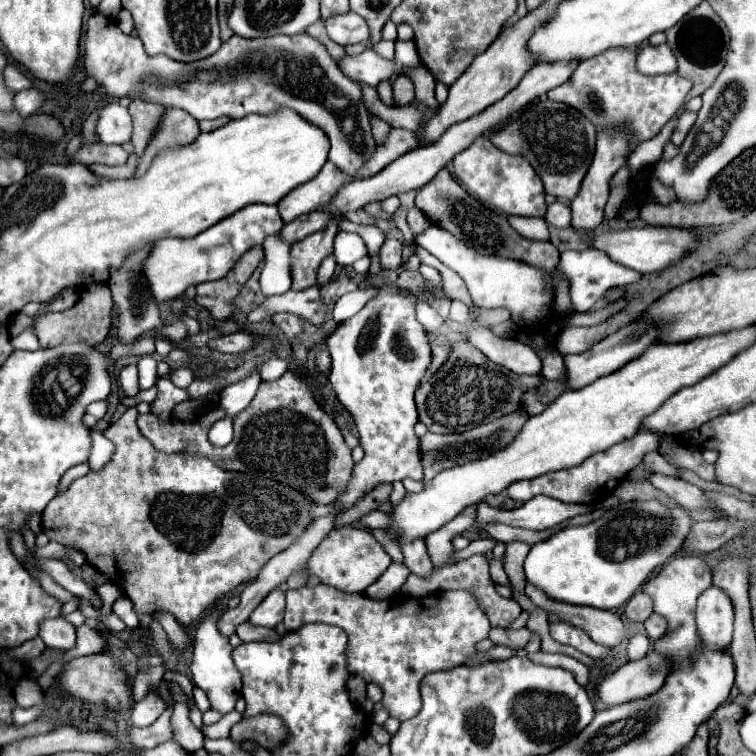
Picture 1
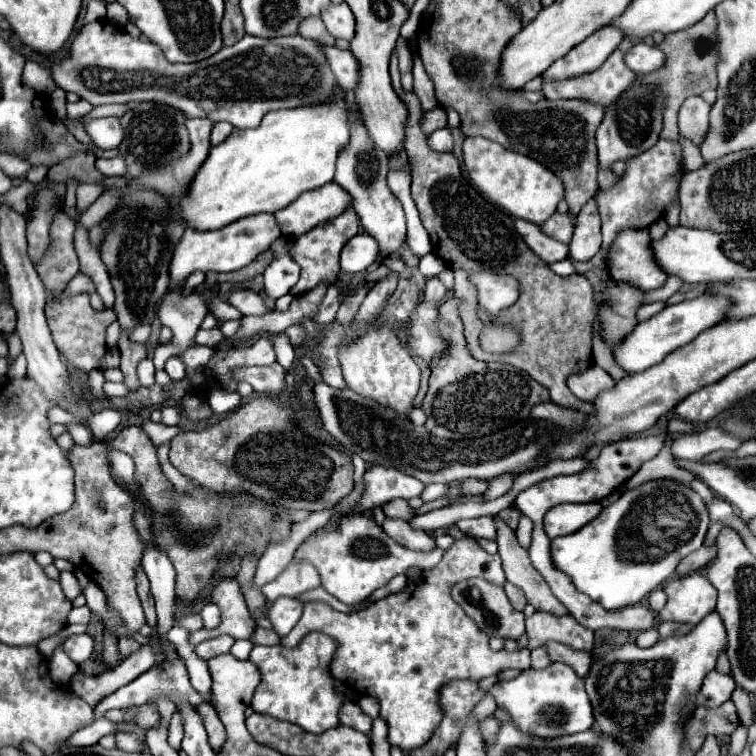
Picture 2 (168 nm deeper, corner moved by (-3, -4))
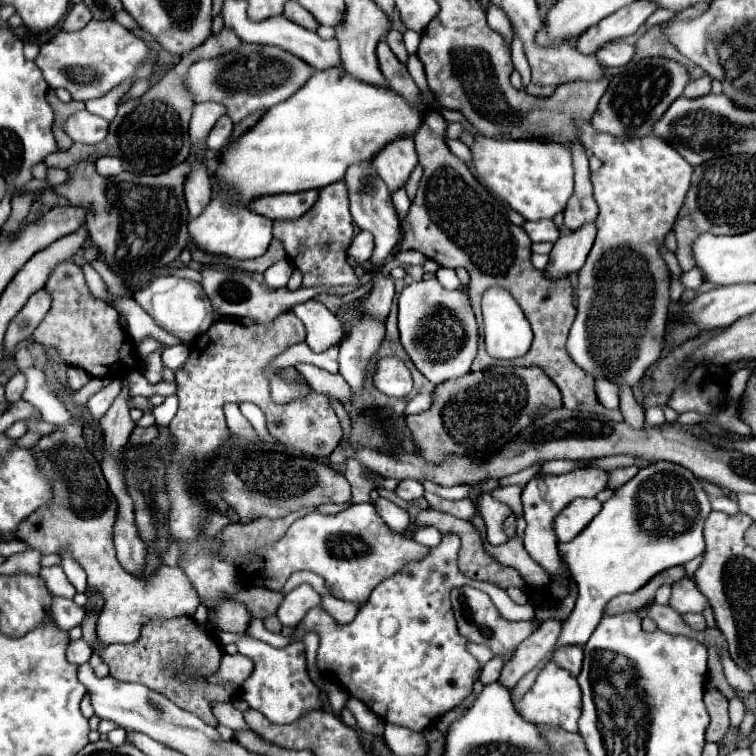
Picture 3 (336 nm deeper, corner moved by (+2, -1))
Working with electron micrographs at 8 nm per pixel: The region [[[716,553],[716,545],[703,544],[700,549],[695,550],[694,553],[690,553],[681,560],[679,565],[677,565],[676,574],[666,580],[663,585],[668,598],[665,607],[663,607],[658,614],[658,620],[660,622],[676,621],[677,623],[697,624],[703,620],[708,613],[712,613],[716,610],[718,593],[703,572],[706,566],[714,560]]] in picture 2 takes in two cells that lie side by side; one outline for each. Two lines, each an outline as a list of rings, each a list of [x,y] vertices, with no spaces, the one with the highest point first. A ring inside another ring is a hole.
[[[703,544],[700,549],[695,550],[685,557],[676,568],[676,576],[683,578],[690,575],[692,572],[705,571],[706,566],[714,560],[717,553],[716,545]]]
[[[703,571],[683,578],[674,575],[666,580],[663,588],[668,598],[658,614],[660,622],[697,624],[716,610],[718,593]]]

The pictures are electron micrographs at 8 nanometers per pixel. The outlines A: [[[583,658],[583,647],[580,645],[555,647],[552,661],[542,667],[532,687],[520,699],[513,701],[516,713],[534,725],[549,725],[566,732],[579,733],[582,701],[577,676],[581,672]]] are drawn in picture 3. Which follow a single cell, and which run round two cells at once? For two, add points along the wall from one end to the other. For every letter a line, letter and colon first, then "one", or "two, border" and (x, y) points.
A: two, border (552, 661), (567, 669), (576, 677)

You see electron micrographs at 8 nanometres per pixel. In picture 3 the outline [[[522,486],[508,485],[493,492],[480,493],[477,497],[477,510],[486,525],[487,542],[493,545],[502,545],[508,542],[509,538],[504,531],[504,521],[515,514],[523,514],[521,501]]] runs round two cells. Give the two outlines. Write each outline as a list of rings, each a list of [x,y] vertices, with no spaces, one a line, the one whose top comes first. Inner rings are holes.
[[[508,485],[500,489],[493,490],[489,492],[491,498],[502,502],[502,504],[507,504],[516,516],[523,514],[523,505],[521,501],[522,486],[519,485]]]
[[[489,492],[480,493],[477,497],[477,510],[486,525],[487,542],[493,545],[502,545],[508,542],[509,538],[504,531],[504,521],[512,515],[512,510],[507,504],[491,498]]]

